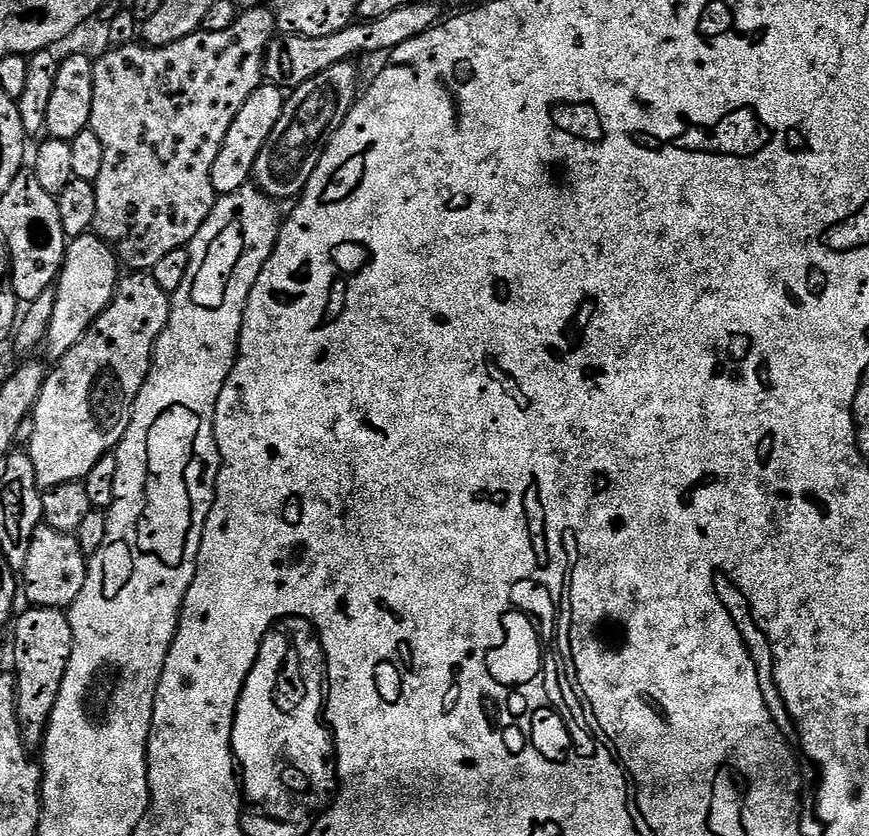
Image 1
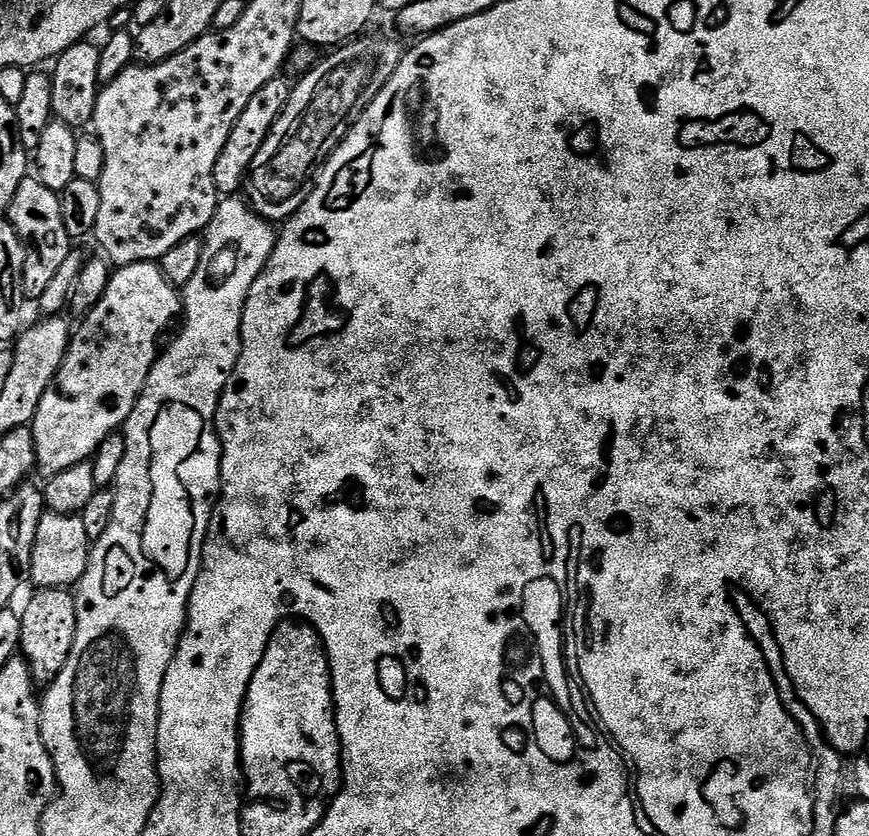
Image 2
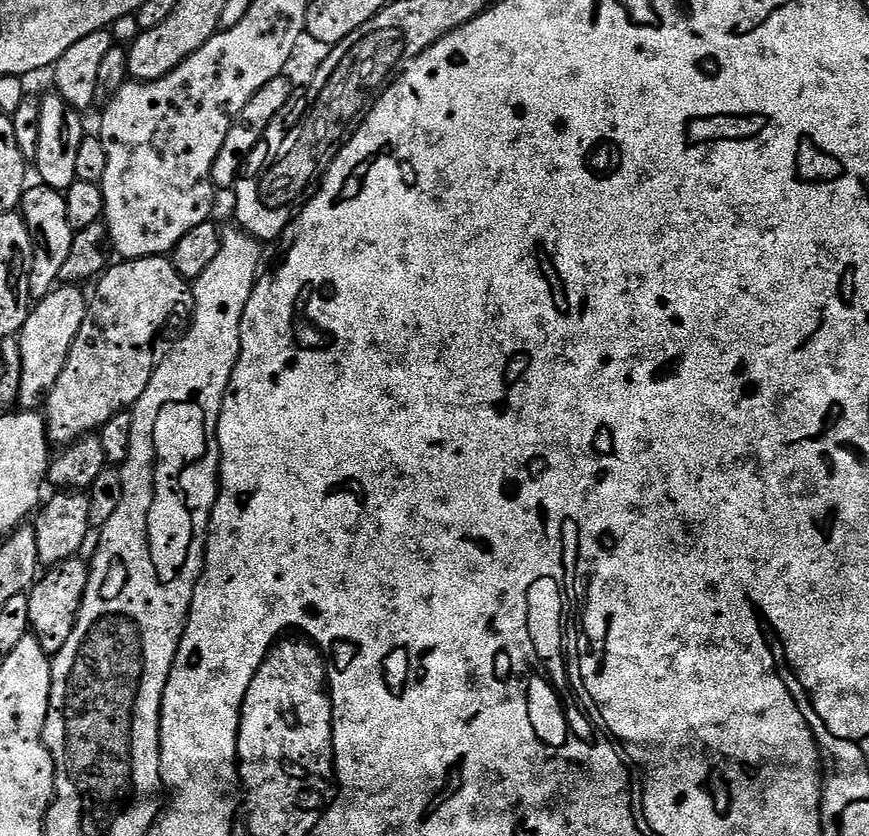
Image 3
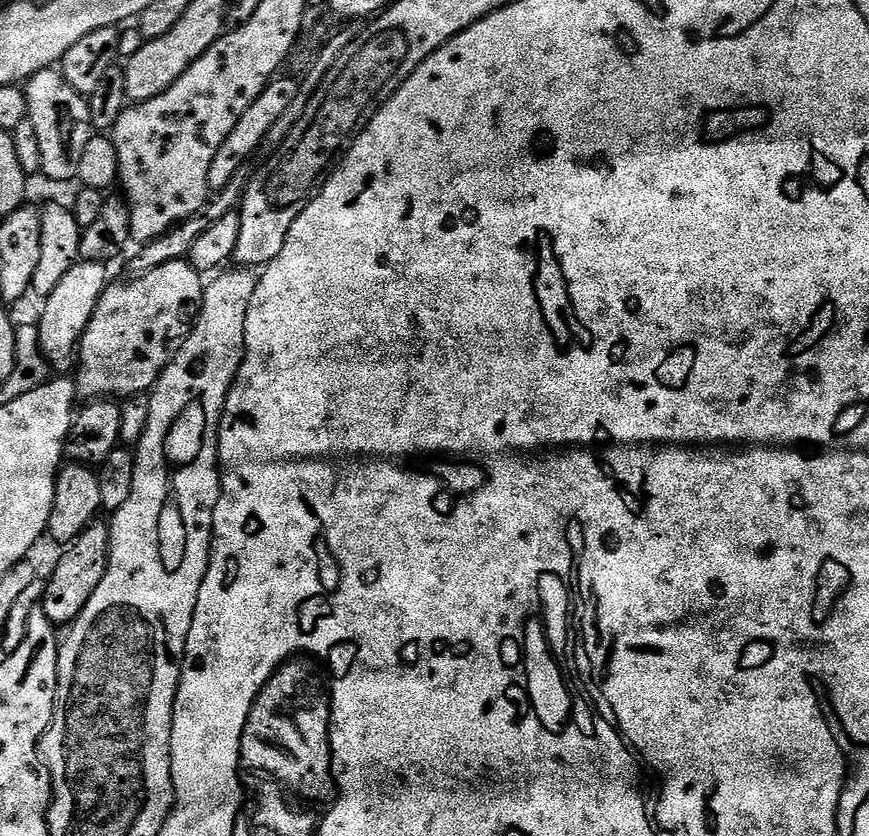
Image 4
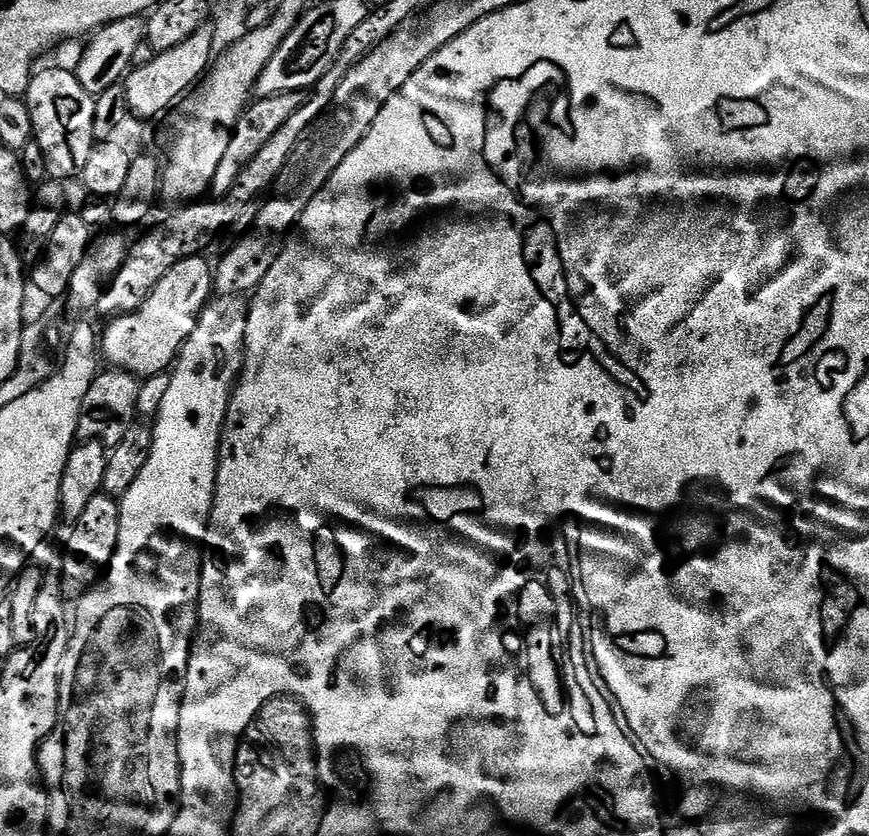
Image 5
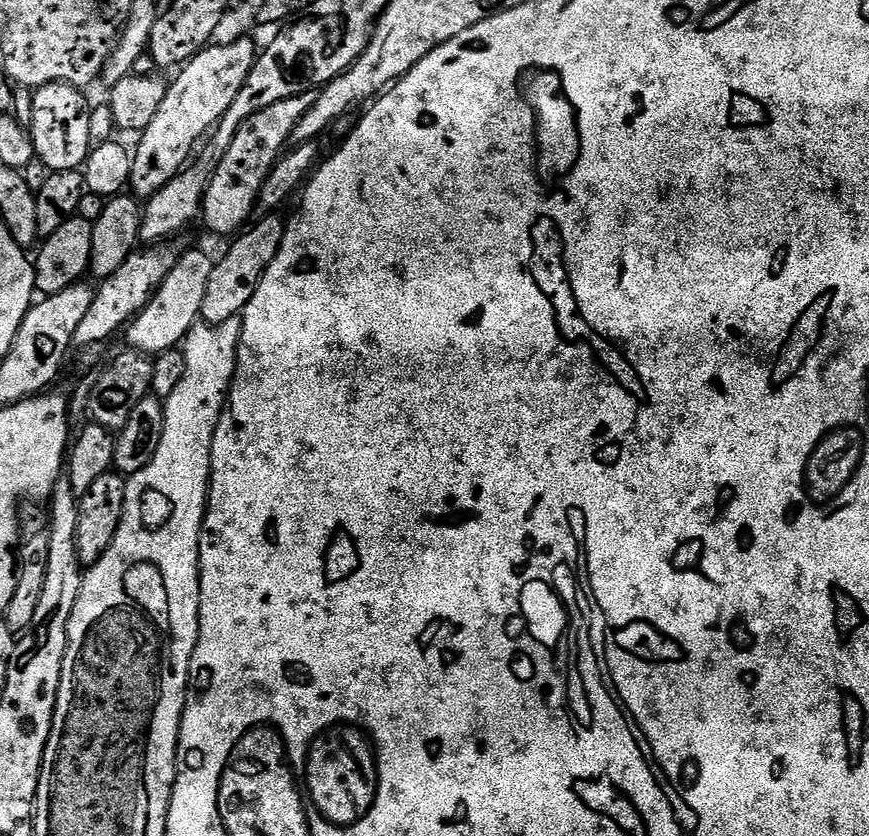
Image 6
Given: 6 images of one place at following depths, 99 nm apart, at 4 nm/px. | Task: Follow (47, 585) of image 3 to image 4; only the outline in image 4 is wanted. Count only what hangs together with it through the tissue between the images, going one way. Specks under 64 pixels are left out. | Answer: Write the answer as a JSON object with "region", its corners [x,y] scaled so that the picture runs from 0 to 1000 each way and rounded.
{"region":[[[107,624],[94,633],[84,646],[72,652],[74,661],[64,670],[60,685],[55,689],[55,700],[48,703],[48,726],[53,739],[66,749],[82,748],[84,742],[97,728],[97,721],[104,715],[120,690],[120,681],[124,671],[124,648],[127,632],[123,626]]]}

